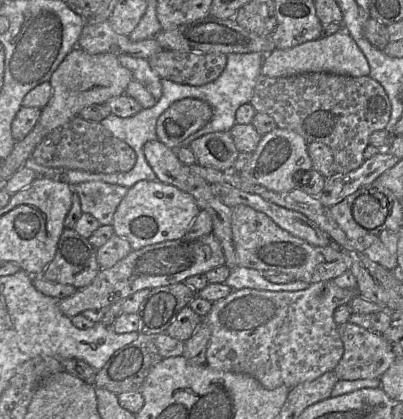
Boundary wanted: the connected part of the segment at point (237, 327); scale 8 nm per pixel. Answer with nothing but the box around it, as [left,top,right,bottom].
[203,280,358,390]

